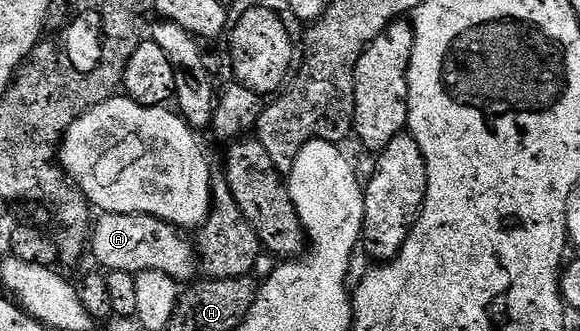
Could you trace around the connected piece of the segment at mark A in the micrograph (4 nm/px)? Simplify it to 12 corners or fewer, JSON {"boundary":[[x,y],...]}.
{"boundary":[[105,213],[91,255],[106,272],[199,275],[194,244],[154,215]]}

